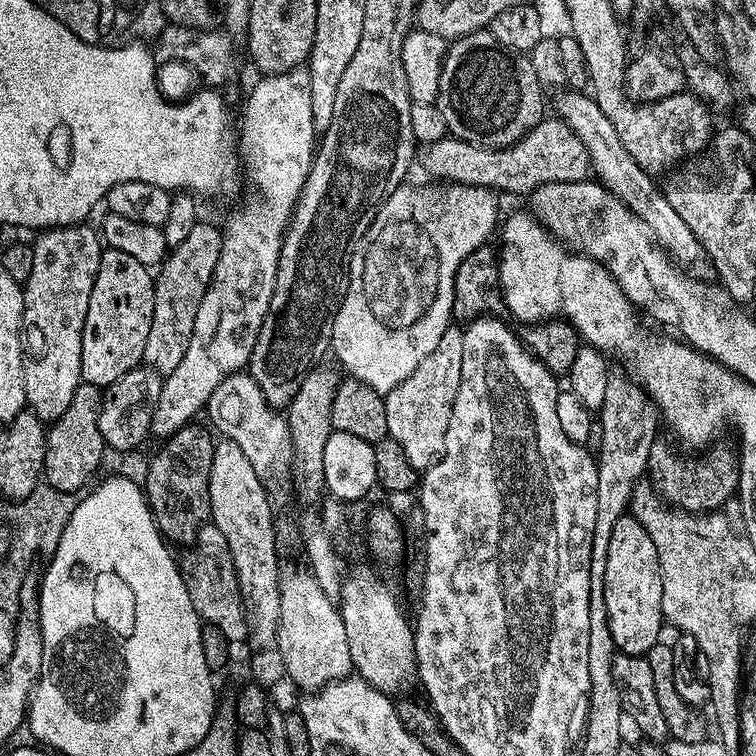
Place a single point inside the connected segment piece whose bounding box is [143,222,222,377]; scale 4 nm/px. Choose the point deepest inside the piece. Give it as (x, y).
(184, 276)

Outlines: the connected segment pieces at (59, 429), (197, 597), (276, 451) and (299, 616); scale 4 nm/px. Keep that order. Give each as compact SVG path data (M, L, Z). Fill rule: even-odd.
M81 382L74 390L74 398L70 398L70 406L62 410L57 420L51 421L46 432L48 441L43 479L54 490L79 493L80 487L99 470L106 453L102 430L98 430L101 399L101 389Z
M209 522L196 535L195 544L179 561L184 573L186 590L190 590L190 602L194 602L194 610L201 621L210 626L218 626L222 634L226 634L228 643L233 646L243 645L248 639L248 627L244 617L244 599L238 586L238 574L234 570L234 558L230 556L230 546L226 546L226 538L222 530Z
M238 371L227 376L218 386L218 390L214 390L214 394L210 394L206 405L206 416L212 419L211 427L223 439L234 442L242 449L242 454L250 460L250 464L254 469L254 474L264 481L266 484L274 480L287 479L291 473L292 461L292 443L290 442L289 426L287 419L275 408L269 406L266 402L265 395L262 394L261 388L254 382L251 375L247 372Z
M304 566L281 571L280 597L282 614L276 633L287 679L303 690L325 688L330 682L343 680L353 671L353 666L339 607L326 598L312 572Z

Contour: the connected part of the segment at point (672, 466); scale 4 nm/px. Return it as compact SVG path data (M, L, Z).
M654 443L650 446L647 479L657 494L674 508L697 514L714 512L733 499L740 488L740 461L737 453L733 449L731 452L728 448L716 447L709 447L696 455L679 456L670 445Z

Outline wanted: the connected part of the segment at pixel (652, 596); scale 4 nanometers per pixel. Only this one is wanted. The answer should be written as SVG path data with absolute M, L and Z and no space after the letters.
M630 514L618 518L618 522L614 522L613 532L610 533L610 550L606 550L604 597L610 634L616 643L617 653L642 656L655 644L661 643L660 628L665 627L665 622L662 614L662 574L658 566L658 550L654 550L654 541L650 539L650 534L646 534L646 526L642 526L642 522L638 522Z

